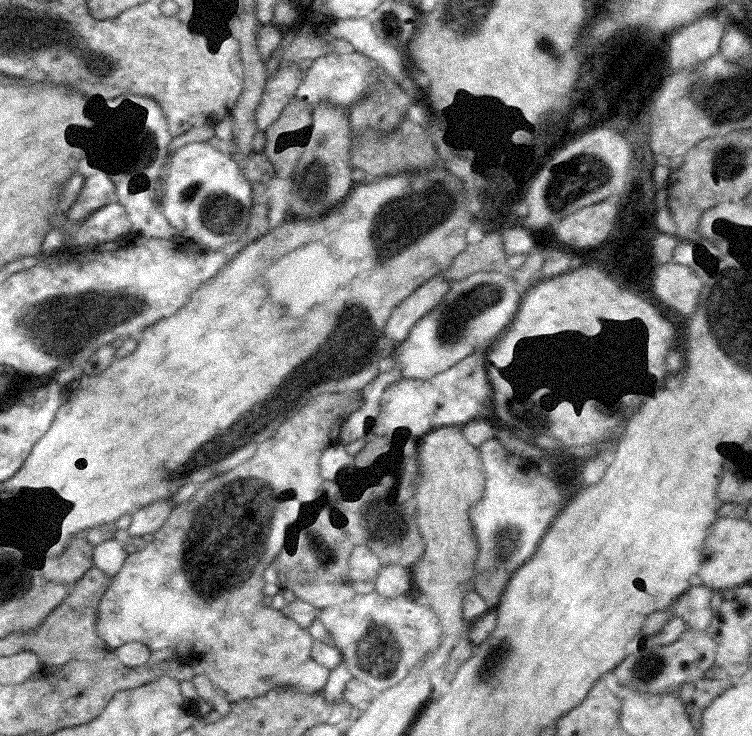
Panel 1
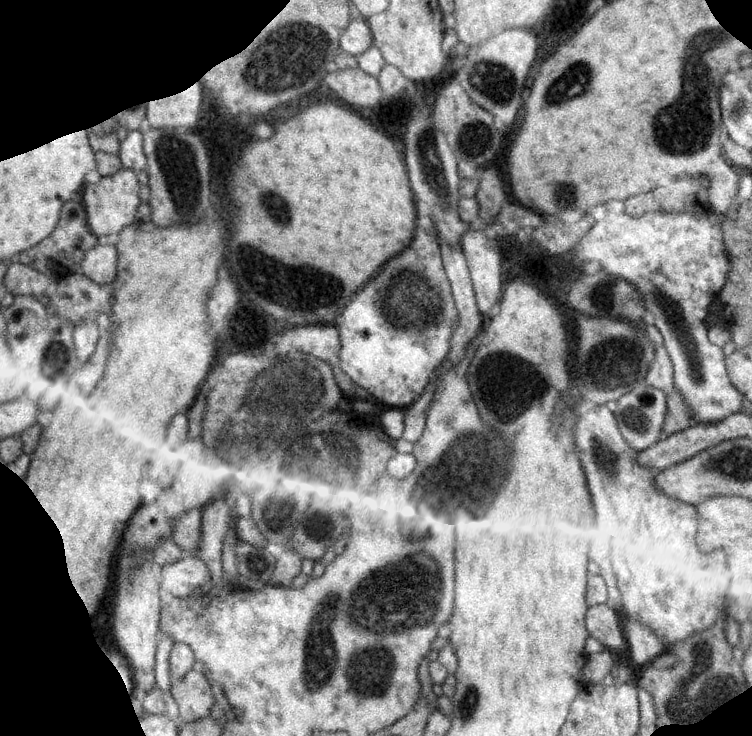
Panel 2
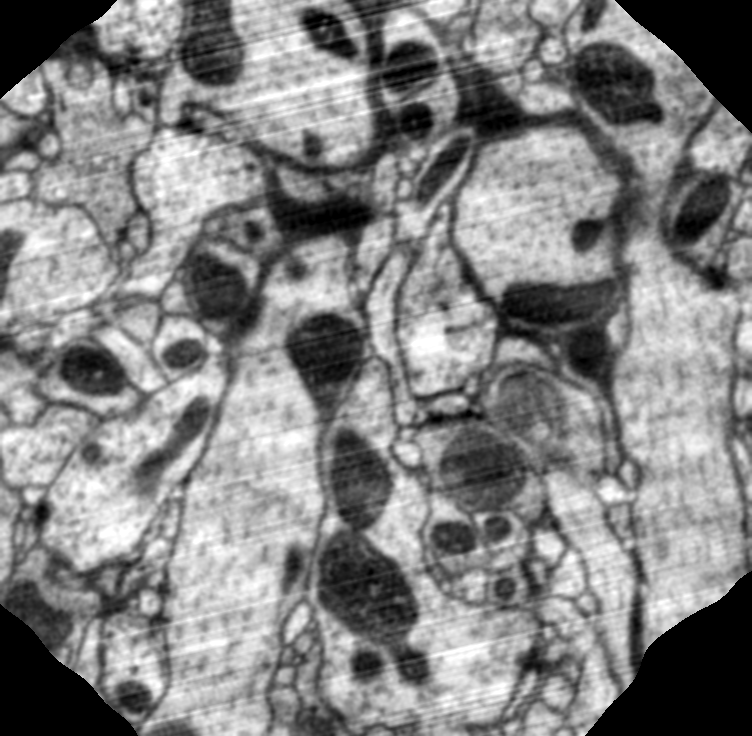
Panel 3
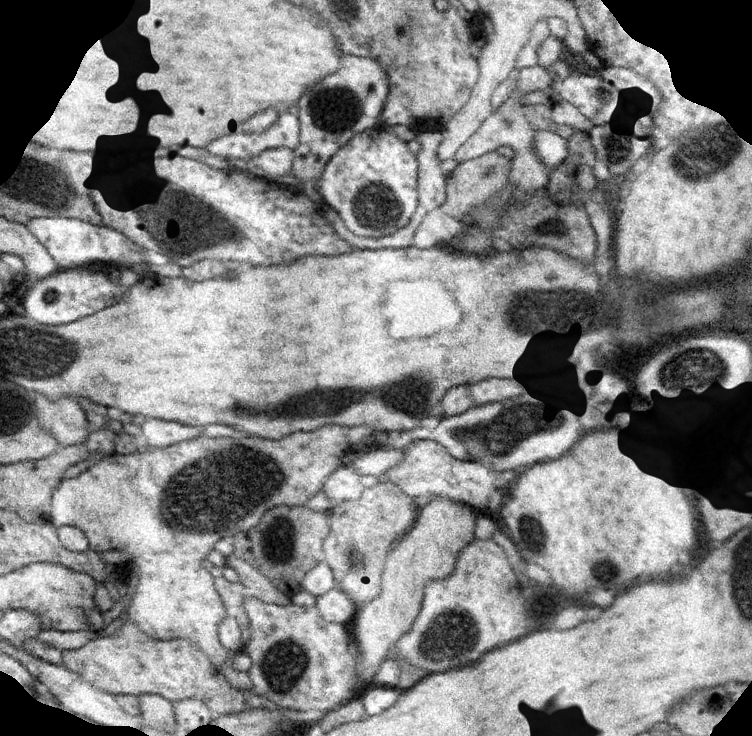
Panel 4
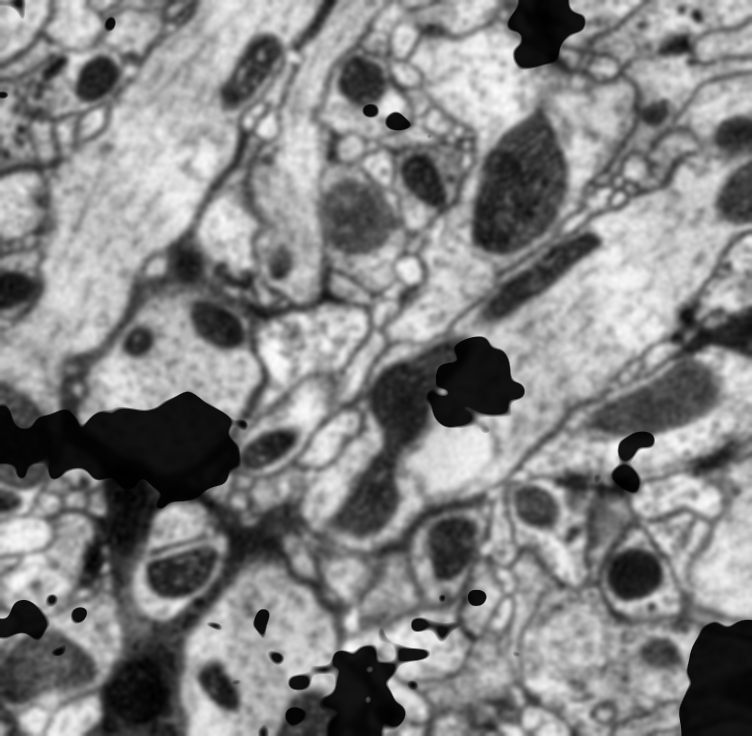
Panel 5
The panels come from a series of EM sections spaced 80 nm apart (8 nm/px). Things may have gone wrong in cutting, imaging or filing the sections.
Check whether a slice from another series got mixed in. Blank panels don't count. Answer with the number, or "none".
none

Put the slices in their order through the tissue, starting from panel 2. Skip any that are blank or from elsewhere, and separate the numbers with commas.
2, 3, 5, 1, 4

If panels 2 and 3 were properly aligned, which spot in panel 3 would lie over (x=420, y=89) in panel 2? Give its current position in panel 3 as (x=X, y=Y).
(x=479, y=86)

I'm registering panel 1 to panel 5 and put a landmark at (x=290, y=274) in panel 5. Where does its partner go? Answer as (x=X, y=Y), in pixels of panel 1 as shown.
(x=456, y=467)

